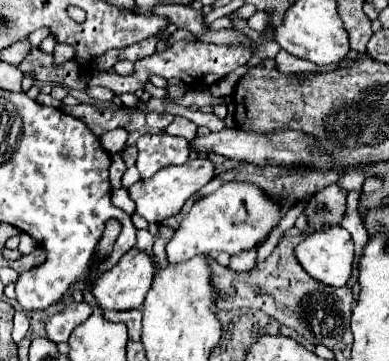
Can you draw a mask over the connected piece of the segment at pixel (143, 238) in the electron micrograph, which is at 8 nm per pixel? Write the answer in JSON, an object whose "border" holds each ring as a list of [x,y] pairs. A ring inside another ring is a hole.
{"border":[[[138,230],[136,234],[136,246],[143,250],[144,252],[147,252],[149,256],[151,256],[151,259],[155,263],[155,257],[153,254],[153,244],[154,244],[154,237],[146,230]]]}

